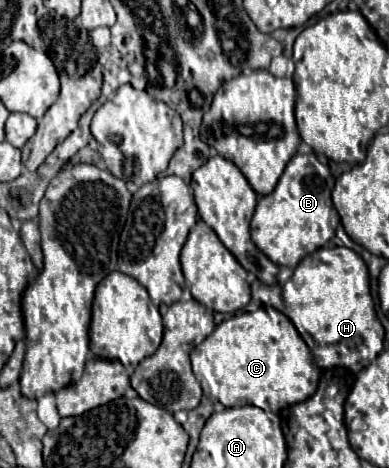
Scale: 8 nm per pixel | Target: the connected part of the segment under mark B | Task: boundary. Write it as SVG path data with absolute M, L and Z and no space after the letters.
M295 154L275 190L259 198L251 220L251 240L271 262L295 268L307 254L313 254L335 236L329 222L333 202L325 172L313 154Z

